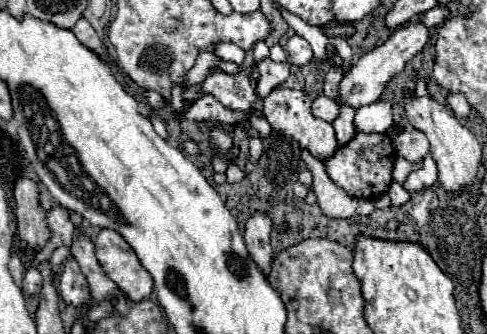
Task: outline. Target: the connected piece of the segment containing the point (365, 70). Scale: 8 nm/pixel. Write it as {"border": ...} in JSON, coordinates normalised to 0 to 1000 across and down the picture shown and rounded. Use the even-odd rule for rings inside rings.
{"border":[[[856,63],[856,69],[840,69],[840,75],[828,75],[828,81],[815,81],[803,111],[791,123],[791,135],[749,159],[745,171],[737,171],[737,183],[729,183],[721,195],[721,207],[708,219],[708,231],[696,243],[696,296],[680,296],[671,284],[655,284],[647,302],[643,302],[643,344],[671,362],[671,368],[684,368],[692,350],[696,350],[696,332],[704,314],[717,314],[725,326],[737,326],[745,314],[758,314],[758,308],[770,308],[795,243],[803,231],[811,231],[815,219],[828,213],[832,189],[856,165],[873,129],[881,123],[881,87],[869,75],[869,63]]]}

